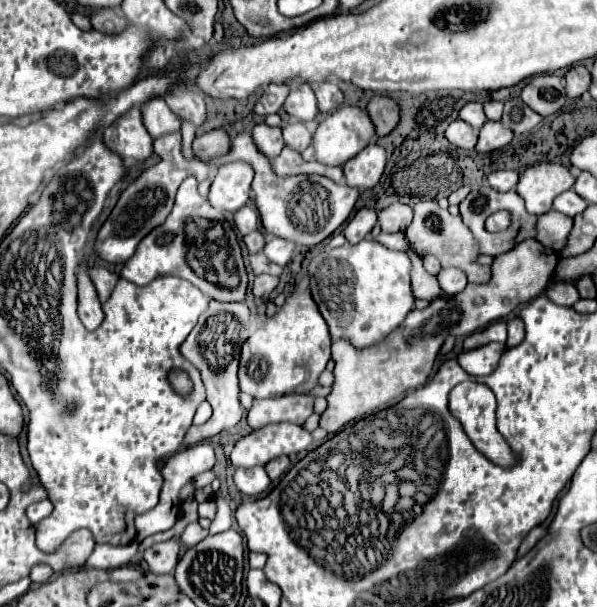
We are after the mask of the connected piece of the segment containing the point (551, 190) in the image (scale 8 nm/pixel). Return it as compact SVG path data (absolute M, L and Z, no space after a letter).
M536 163L528 167L518 181L518 195L526 201L526 211L542 215L552 209L552 201L574 185L574 175L558 163Z

